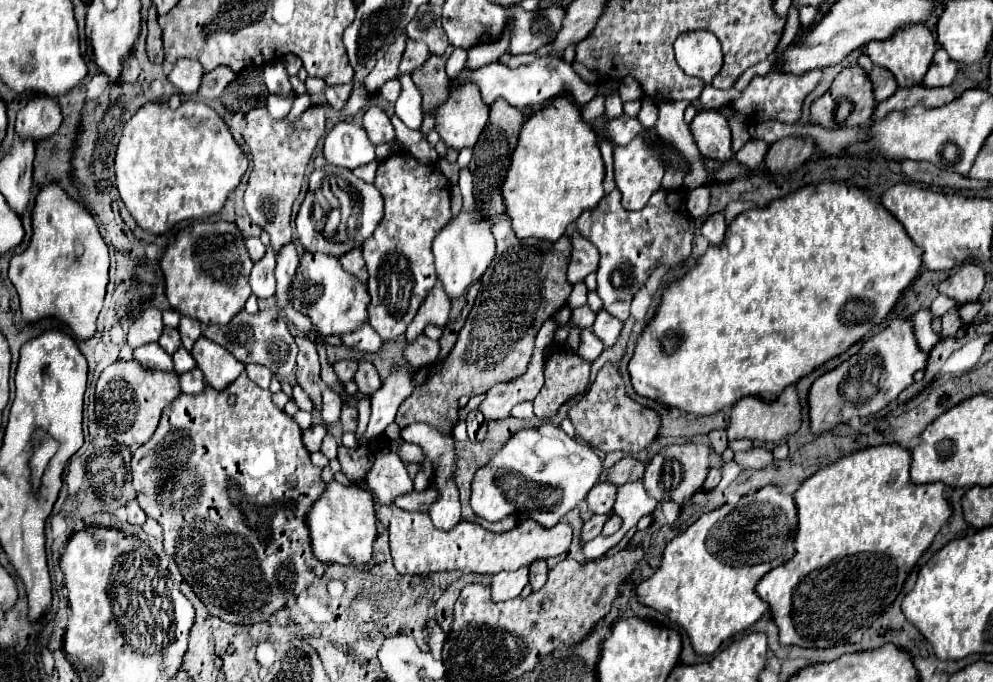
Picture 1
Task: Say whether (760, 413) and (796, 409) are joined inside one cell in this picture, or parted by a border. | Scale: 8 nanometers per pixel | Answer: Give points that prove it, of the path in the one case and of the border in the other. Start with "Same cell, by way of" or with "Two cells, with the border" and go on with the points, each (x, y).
Same cell, by way of (778, 410)

